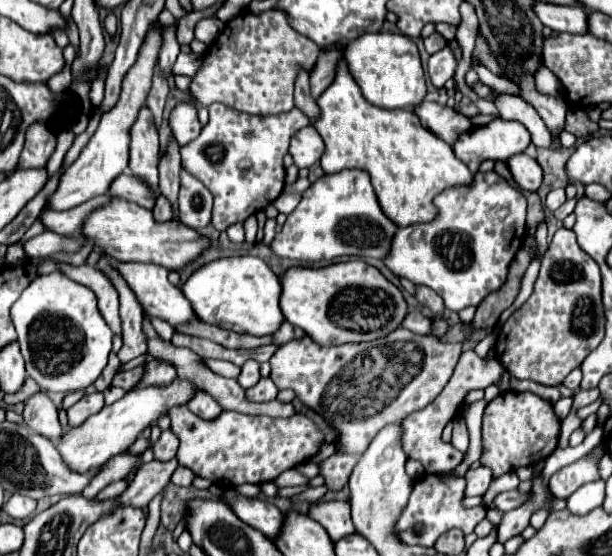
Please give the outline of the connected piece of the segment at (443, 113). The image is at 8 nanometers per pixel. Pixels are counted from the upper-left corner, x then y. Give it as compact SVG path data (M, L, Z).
M423 101L413 111L419 115L423 127L427 127L429 131L433 131L437 137L441 137L449 145L455 145L455 141L459 139L459 135L469 133L471 127L473 127L471 121L469 121L469 117L453 111L451 107L439 105L439 103Z

